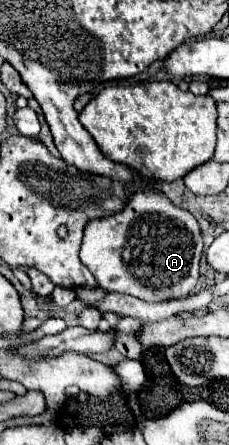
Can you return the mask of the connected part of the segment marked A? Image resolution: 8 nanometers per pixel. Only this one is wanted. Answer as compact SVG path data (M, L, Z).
M144 189L134 193L120 213L104 219L90 219L84 229L80 247L80 261L90 269L98 285L106 293L128 293L144 301L170 301L188 297L198 283L198 269L202 257L202 233L192 213L178 209L162 191Z

